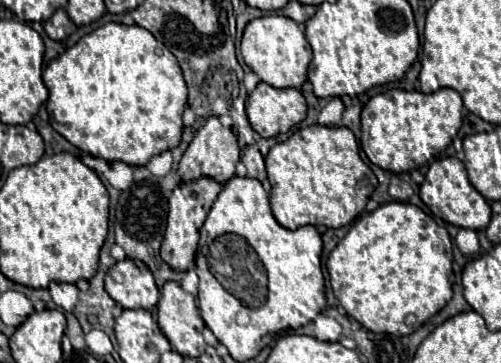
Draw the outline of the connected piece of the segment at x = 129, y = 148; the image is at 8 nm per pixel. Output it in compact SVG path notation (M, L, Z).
M105 23L97 27L45 67L43 83L49 89L47 111L59 123L55 131L75 147L107 163L125 161L127 165L147 165L153 155L173 149L181 141L181 113L187 105L187 87L179 63L161 41L139 25Z

